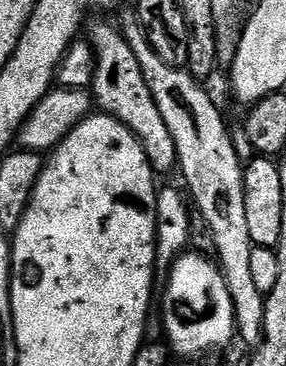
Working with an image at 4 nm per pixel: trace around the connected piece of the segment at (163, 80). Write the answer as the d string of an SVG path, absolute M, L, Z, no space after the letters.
M139 24L123 26L122 32L134 55L138 55L138 67L142 67L142 75L146 75L150 95L154 95L154 103L158 103L158 111L162 111L162 119L174 137L178 173L188 184L191 204L202 211L203 218L214 233L214 257L230 291L239 340L244 340L248 347L255 347L264 335L262 315L266 295L258 291L250 272L250 251L254 246L246 224L244 165L241 154L236 151L233 134L228 134L228 125L219 107L212 102L211 95L187 68L162 63Z

